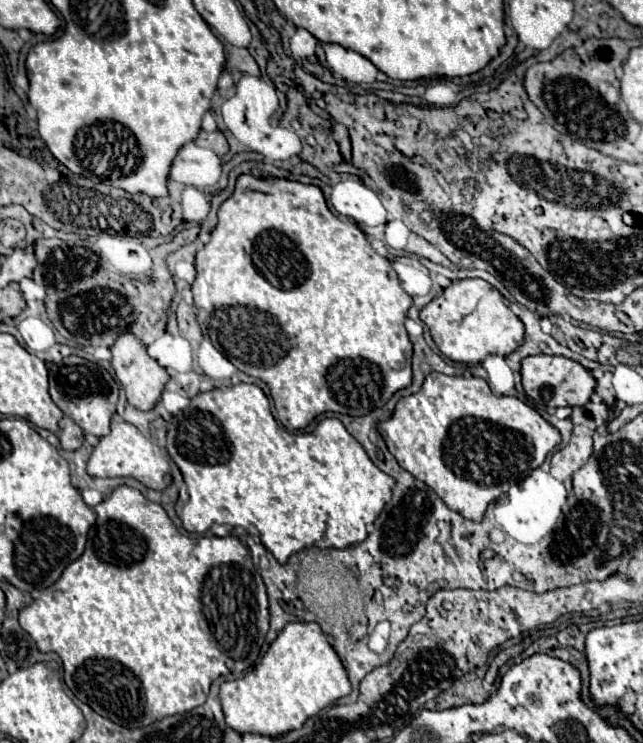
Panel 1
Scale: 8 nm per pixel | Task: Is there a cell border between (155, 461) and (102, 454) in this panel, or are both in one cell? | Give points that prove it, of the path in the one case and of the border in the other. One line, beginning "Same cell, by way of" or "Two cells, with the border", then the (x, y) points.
Same cell, by way of (154, 462), (127, 459)

